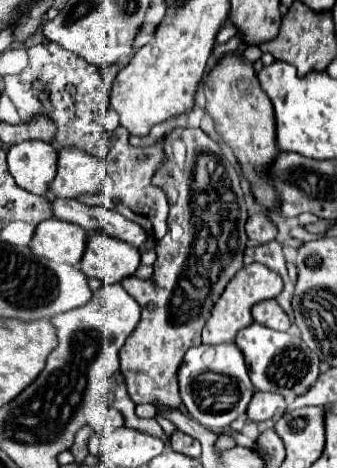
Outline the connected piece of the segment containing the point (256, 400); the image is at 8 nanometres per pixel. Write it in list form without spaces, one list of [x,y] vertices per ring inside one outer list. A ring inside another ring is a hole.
[[[255,391],[253,401],[249,403],[247,409],[247,417],[251,421],[267,421],[267,419],[275,419],[281,417],[285,411],[285,399],[277,393],[261,393]]]

